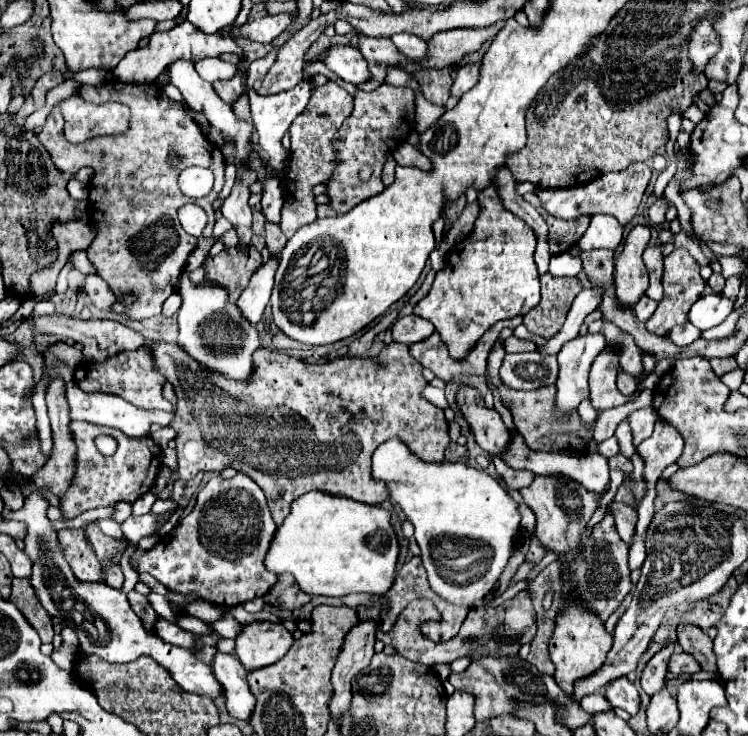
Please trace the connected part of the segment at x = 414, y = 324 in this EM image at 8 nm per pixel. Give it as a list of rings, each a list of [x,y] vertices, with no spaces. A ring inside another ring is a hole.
[[[416,314],[402,316],[402,318],[398,318],[396,324],[392,326],[392,338],[394,338],[394,342],[408,344],[408,346],[426,340],[432,332],[434,332],[432,322],[420,320]]]

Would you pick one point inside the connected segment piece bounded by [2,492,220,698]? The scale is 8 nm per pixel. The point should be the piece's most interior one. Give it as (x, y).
(106, 625)

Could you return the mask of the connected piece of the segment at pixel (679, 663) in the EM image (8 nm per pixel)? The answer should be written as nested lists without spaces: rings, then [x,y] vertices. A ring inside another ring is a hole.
[[[674,652],[668,660],[668,672],[674,676],[682,676],[682,674],[694,674],[700,672],[700,664],[684,652]]]

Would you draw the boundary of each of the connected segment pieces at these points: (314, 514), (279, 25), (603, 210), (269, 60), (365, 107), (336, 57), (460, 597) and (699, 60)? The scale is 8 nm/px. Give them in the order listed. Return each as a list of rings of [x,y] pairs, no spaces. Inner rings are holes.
[[[308,492],[292,504],[288,518],[276,530],[266,566],[274,574],[292,574],[300,588],[314,596],[340,598],[354,592],[380,596],[396,580],[398,554],[400,544],[388,510],[344,496]]]
[[[276,14],[276,16],[258,18],[258,20],[248,24],[248,36],[244,36],[244,38],[268,44],[268,42],[276,40],[288,28],[290,22],[292,22],[292,18],[288,14]]]
[[[632,164],[628,170],[622,172],[608,172],[598,178],[594,178],[588,184],[574,186],[574,188],[556,188],[556,190],[538,190],[538,198],[542,200],[542,206],[556,218],[564,220],[576,220],[584,214],[610,214],[620,220],[620,224],[628,224],[640,206],[642,194],[650,180],[650,168],[646,164]]]
[[[272,48],[272,52],[266,56],[266,58],[260,58],[260,60],[254,60],[248,68],[248,86],[254,84],[254,80],[262,80],[264,74],[270,70],[270,66],[274,64],[276,60],[276,54],[278,54],[278,48]]]
[[[382,84],[374,92],[358,90],[352,114],[344,120],[334,138],[340,162],[336,164],[336,170],[328,180],[328,194],[332,198],[332,208],[338,214],[352,210],[360,202],[384,190],[384,184],[380,180],[382,166],[388,154],[394,152],[394,148],[406,140],[412,128],[414,128],[414,92],[410,88],[406,86],[396,88],[392,84]],[[362,168],[370,168],[372,174],[368,180],[360,178]]]
[[[332,46],[324,52],[324,64],[342,80],[352,84],[362,84],[372,78],[366,60],[352,46]]]
[[[396,438],[376,448],[372,456],[372,476],[388,484],[390,498],[398,502],[406,518],[414,524],[428,582],[438,596],[452,604],[472,606],[476,600],[482,600],[494,590],[512,556],[512,550],[516,548],[516,532],[520,530],[522,518],[518,512],[518,502],[506,494],[498,480],[494,480],[486,470],[476,470],[464,462],[424,462],[412,456],[410,450]]]
[[[718,16],[704,18],[704,22],[698,22],[692,32],[688,54],[698,70],[704,70],[704,66],[708,64],[708,58],[712,58],[712,54],[716,54],[716,50],[718,50],[716,34],[712,34],[712,22],[716,22],[716,20],[718,20]]]

